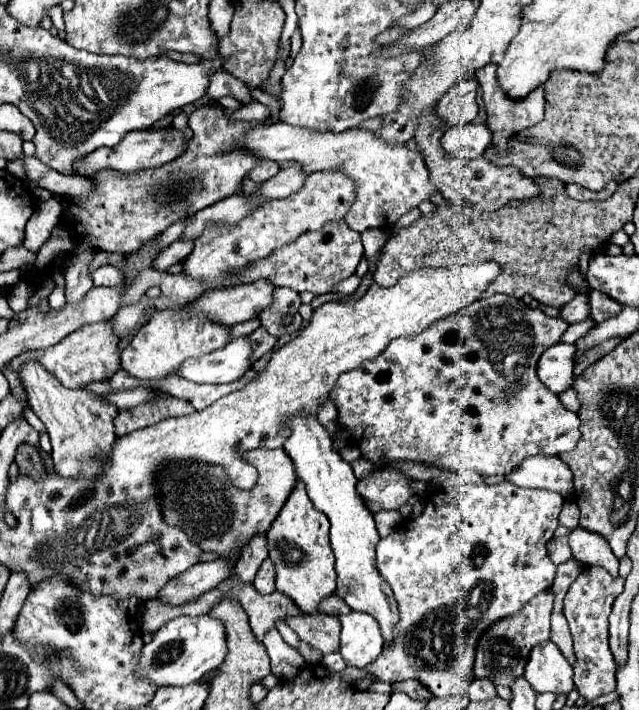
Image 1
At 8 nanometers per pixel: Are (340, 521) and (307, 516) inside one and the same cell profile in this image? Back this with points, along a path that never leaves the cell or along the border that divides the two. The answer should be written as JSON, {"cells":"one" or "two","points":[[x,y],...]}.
{"cells":"two","points":[[298,478],[304,481],[308,496],[311,498],[316,510],[322,511],[330,521],[330,542],[336,557],[335,571],[338,575],[334,594]]}

